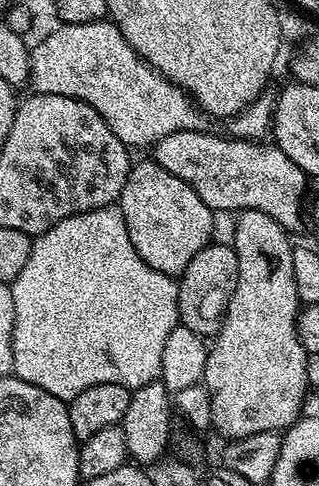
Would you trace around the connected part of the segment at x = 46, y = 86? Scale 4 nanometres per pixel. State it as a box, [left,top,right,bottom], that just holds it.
[28,19,208,150]

